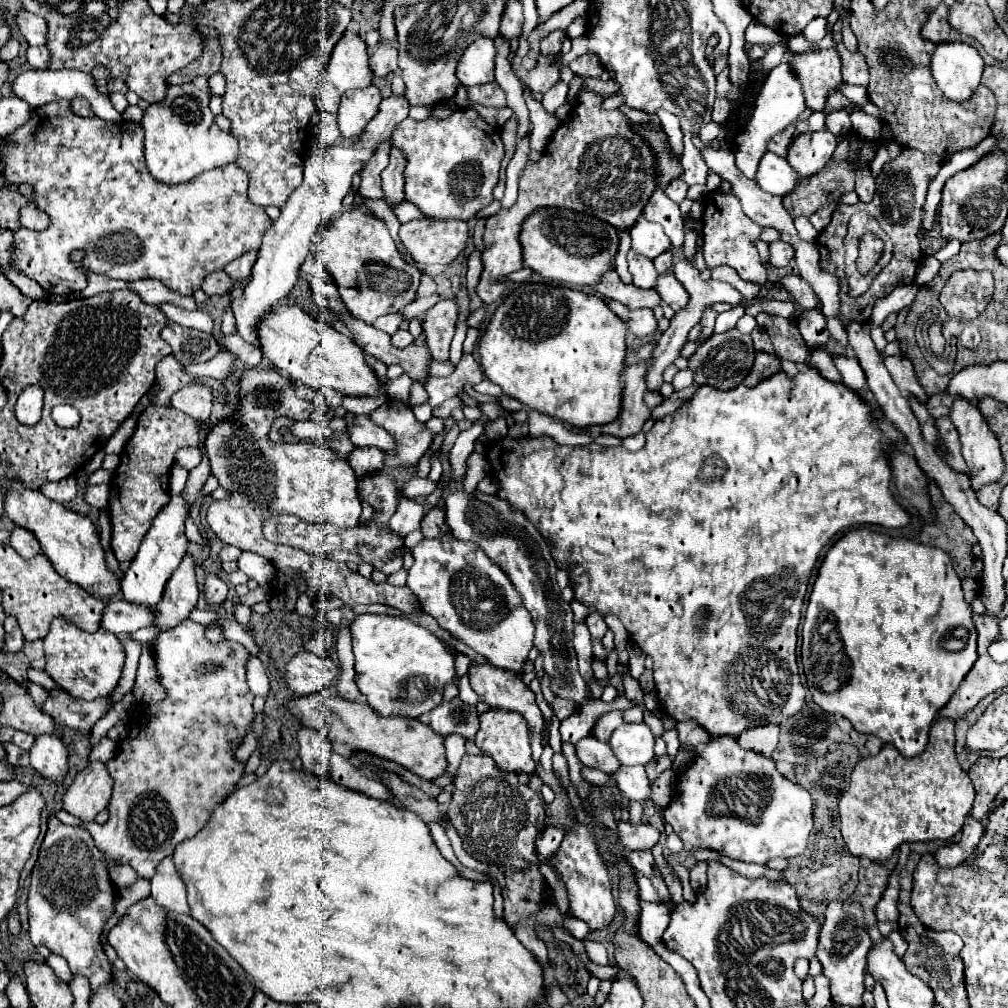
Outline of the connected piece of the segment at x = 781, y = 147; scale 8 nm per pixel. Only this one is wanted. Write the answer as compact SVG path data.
M791 123L791 125L787 125L779 135L775 135L773 139L769 139L767 149L769 149L771 153L777 153L777 155L785 157L785 151L787 151L789 143L793 141L793 131L795 131L795 125L793 125L793 123Z

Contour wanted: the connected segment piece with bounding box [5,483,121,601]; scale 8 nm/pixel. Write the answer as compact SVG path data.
M11 483L11 491L5 493L5 515L15 525L33 531L41 551L63 579L81 585L89 595L105 601L119 593L121 579L105 565L105 551L89 517L65 509L61 503L47 499L41 491L29 491L21 487L21 483Z

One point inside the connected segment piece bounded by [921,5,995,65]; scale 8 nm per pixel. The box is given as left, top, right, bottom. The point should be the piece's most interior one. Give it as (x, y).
(936, 28)

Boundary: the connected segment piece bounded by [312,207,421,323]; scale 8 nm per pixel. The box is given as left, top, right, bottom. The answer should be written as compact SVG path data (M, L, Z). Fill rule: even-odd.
M357 207L345 211L333 221L331 229L319 231L312 243L317 257L331 271L343 303L365 323L373 323L377 317L387 313L397 313L403 305L415 301L421 273L393 251L397 247L385 223L369 211L361 211Z

